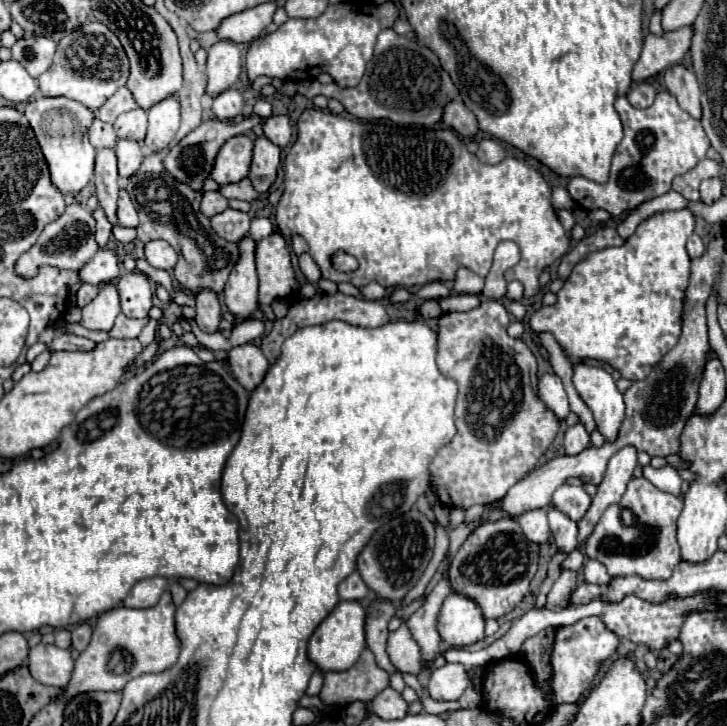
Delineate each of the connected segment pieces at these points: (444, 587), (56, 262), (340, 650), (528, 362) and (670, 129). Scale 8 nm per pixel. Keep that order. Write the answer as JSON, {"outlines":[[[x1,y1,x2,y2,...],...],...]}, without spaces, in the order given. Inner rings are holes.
{"outlines":[[[442,580,434,586,428,594,428,600,422,608,418,608,408,620,406,626,416,640,421,651,422,672,428,672,428,662,435,659,440,653,441,638,436,630,436,616,444,602,444,598,452,592,448,580]],[[78,202,70,204,66,208,66,212,56,222,50,222,42,230,38,242,18,258,14,272,22,278,34,278,34,274,42,266,56,266,56,268,62,268,62,270,78,272,98,252,98,244,94,240,94,224,96,222,86,208,82,208]],[[338,602,336,608,320,622,308,642,308,658,320,672,348,670,366,646,364,632,364,608,358,602]],[[482,300,478,308,468,310,468,312,450,312,450,314,442,314,438,320,438,366,444,374,448,374,452,380,456,380,458,384,458,402,456,402,456,436,452,438,452,442,448,442,446,446,442,446,436,452,436,458,430,464,430,474,434,478,434,488,438,494,438,500,448,506,448,508,470,508,474,504,486,504,492,500,500,500,508,488,512,484,516,484,520,478,524,478,538,462,538,458,544,454,544,450,552,444,552,440,556,438,558,432,558,420,556,416,542,404,542,400,538,398,536,392,536,384,538,384,538,376,536,376,536,358,530,352,530,348,524,342,518,342,520,338,510,338,506,328,510,324,508,312,506,308,498,302,498,300]],[[660,90,656,94,654,104,644,110,630,106,625,96,618,97,614,107,618,110,624,124,624,138,618,144,616,154,612,158,610,180,606,184,594,184,590,180,570,178,566,188,580,208,584,210,604,208,612,216,620,216,622,212,630,212,638,208,646,200,666,194,672,188,672,180,676,176,686,174,700,160,706,158,710,140,702,124,690,114,686,114,678,106,676,98,666,90],[640,172,648,180,640,180]]]}

